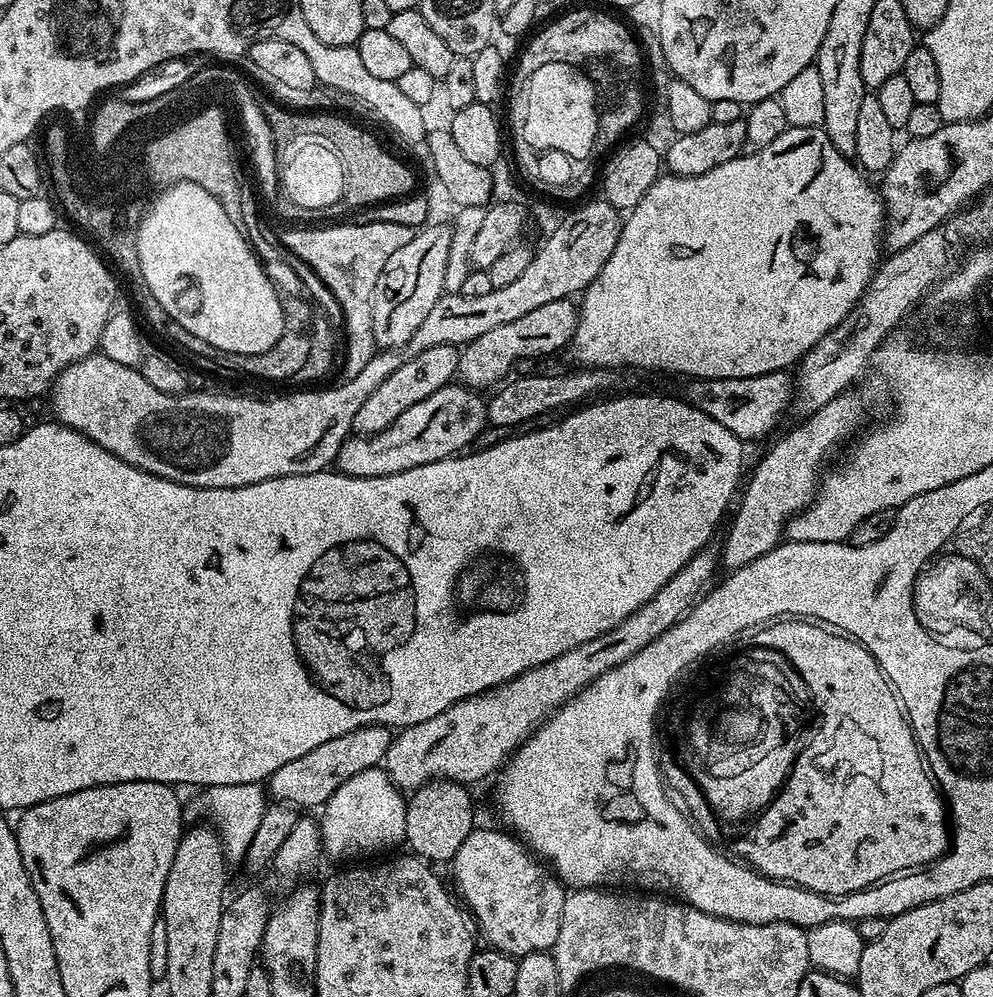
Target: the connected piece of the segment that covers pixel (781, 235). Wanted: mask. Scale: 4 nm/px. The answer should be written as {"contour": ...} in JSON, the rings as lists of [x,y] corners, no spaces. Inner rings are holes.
{"contour":[[[820,126],[814,128],[788,127],[785,132],[778,134],[778,138],[774,138],[774,142],[770,142],[770,146],[762,146],[762,150],[751,154],[742,154],[730,162],[722,162],[722,166],[718,166],[714,170],[706,170],[706,174],[698,174],[697,176],[661,174],[654,182],[654,186],[650,186],[650,190],[646,190],[646,195],[642,197],[642,202],[638,202],[638,206],[634,206],[623,217],[618,246],[614,246],[614,254],[610,254],[610,258],[606,261],[606,266],[602,266],[598,278],[594,278],[594,282],[590,282],[590,286],[585,288],[579,297],[576,329],[572,335],[570,345],[570,353],[572,352],[573,358],[577,360],[575,363],[582,368],[614,368],[617,370],[625,370],[624,368],[649,368],[652,372],[681,372],[684,378],[695,378],[698,380],[750,378],[758,374],[783,372],[799,365],[802,357],[823,336],[830,334],[830,330],[834,330],[834,326],[838,326],[838,322],[842,322],[842,318],[846,318],[846,314],[850,314],[850,310],[854,310],[854,306],[864,297],[864,292],[867,291],[868,284],[871,283],[872,276],[876,273],[882,259],[882,237],[886,223],[884,218],[884,201],[879,191],[874,187],[874,184],[872,188],[871,182],[867,179],[871,180],[849,157],[844,156],[838,150],[834,150],[834,142],[830,142],[830,138],[824,133],[823,127]]]}

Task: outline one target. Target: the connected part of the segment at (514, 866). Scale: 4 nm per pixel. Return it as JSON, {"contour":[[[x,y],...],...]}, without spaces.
{"contour":[[[473,827],[472,832],[466,834],[466,842],[458,846],[458,854],[450,861],[455,891],[458,896],[460,891],[459,899],[466,905],[479,935],[481,932],[495,951],[517,958],[551,950],[558,942],[558,930],[562,926],[565,885],[519,839],[504,830],[495,832],[492,828],[480,827]]]}

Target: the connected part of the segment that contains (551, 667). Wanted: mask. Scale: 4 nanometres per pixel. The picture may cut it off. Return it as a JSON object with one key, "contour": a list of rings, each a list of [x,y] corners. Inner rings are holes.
{"contour":[[[709,546],[703,548],[698,554],[694,554],[694,558],[690,558],[690,562],[686,562],[686,566],[682,566],[682,570],[678,570],[678,574],[674,574],[674,578],[670,578],[670,582],[666,582],[666,586],[662,586],[662,590],[658,590],[658,594],[654,594],[654,598],[650,602],[638,606],[638,610],[634,610],[634,614],[630,614],[630,618],[618,622],[618,626],[614,626],[614,630],[610,630],[590,642],[582,642],[582,646],[574,646],[574,650],[566,650],[566,654],[562,654],[542,666],[534,666],[530,670],[518,674],[512,680],[507,680],[505,684],[500,684],[497,688],[492,689],[491,692],[483,692],[477,696],[466,698],[462,702],[442,710],[442,714],[434,714],[434,718],[430,718],[426,722],[418,722],[409,728],[399,729],[392,737],[390,750],[386,750],[384,755],[382,765],[384,771],[401,790],[415,790],[422,787],[423,784],[429,784],[432,780],[457,780],[460,784],[472,786],[475,780],[490,775],[492,771],[493,775],[520,747],[520,743],[539,724],[543,724],[557,708],[562,707],[571,696],[578,695],[587,684],[594,682],[602,674],[606,674],[606,670],[614,670],[614,666],[622,666],[622,662],[626,662],[626,658],[634,658],[634,654],[638,654],[638,650],[650,646],[650,642],[654,642],[654,638],[666,634],[666,630],[670,630],[670,626],[678,623],[692,609],[693,604],[701,599],[705,589],[713,583],[712,575],[716,572],[716,564],[718,568],[718,552],[717,549],[716,552],[714,549],[715,547]]]}

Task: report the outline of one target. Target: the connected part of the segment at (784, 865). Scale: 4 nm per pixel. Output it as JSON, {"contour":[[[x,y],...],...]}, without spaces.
{"contour":[[[777,618],[757,629],[755,629],[754,641],[757,648],[769,648],[780,652],[792,665],[794,670],[802,678],[802,682],[808,688],[811,707],[820,715],[820,725],[812,736],[812,741],[801,747],[799,756],[796,757],[791,769],[783,781],[784,789],[771,797],[770,804],[762,810],[752,830],[750,842],[749,865],[760,872],[763,876],[772,880],[781,880],[784,883],[796,884],[802,888],[820,895],[838,897],[848,893],[856,893],[860,889],[875,887],[889,878],[895,878],[901,874],[907,874],[913,870],[923,869],[934,860],[940,859],[950,848],[950,820],[946,815],[946,801],[924,759],[920,745],[916,742],[916,733],[913,732],[911,724],[908,723],[904,705],[900,703],[888,676],[878,666],[874,659],[859,642],[825,626],[819,622],[813,622],[807,618]]]}

